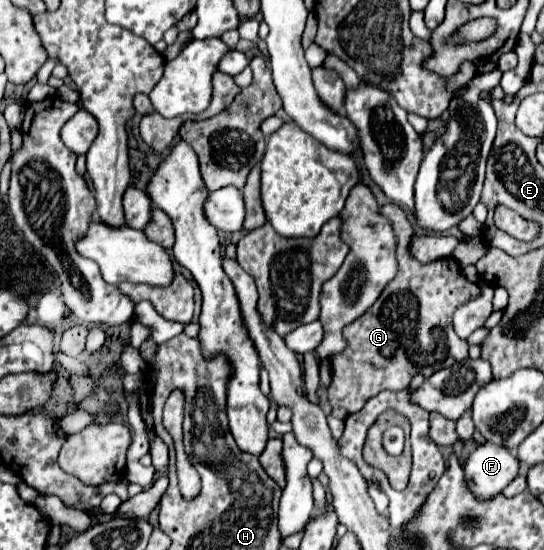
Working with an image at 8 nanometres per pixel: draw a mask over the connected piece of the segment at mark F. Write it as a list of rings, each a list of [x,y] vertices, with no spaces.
[[[494,442],[478,446],[464,466],[468,486],[480,500],[502,492],[518,476],[518,470],[520,460],[506,446]]]

